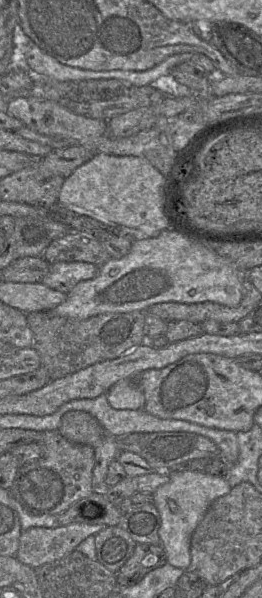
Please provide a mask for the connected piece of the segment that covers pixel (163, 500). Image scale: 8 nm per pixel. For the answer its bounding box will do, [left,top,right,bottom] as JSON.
[153,472,232,571]

